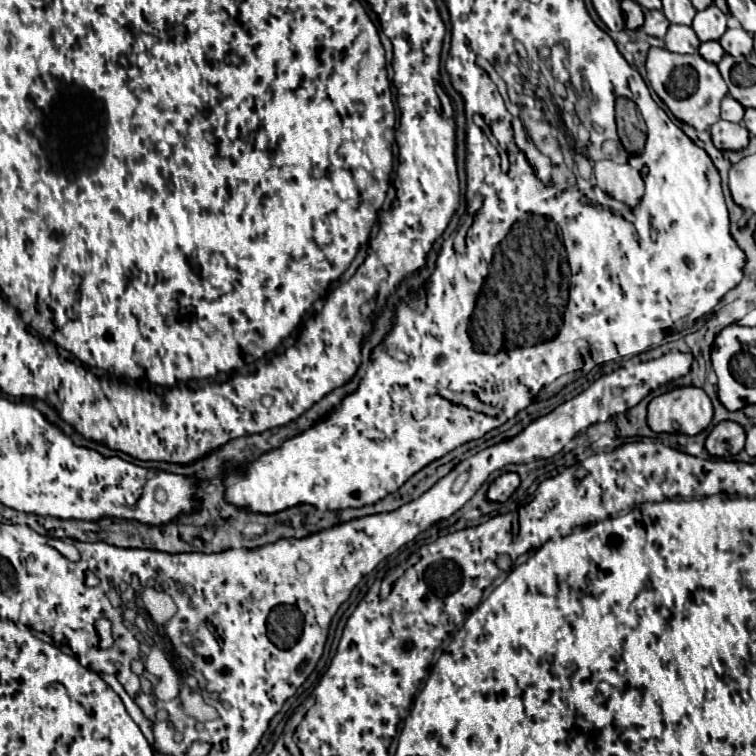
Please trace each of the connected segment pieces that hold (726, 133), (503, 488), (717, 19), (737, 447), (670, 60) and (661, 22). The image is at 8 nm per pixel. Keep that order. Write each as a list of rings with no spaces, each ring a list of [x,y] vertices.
[[[723,119],[711,127],[711,137],[717,149],[739,151],[739,149],[745,149],[749,143],[749,131],[743,125],[729,123]]]
[[[505,473],[499,479],[495,479],[487,491],[487,499],[491,503],[503,503],[511,497],[511,493],[519,487],[519,475]]]
[[[709,5],[703,11],[697,11],[697,17],[693,19],[693,31],[697,33],[699,41],[717,41],[725,33],[725,15],[715,7]]]
[[[721,421],[709,433],[705,447],[717,459],[735,457],[745,447],[745,429],[741,429],[741,425],[737,425],[733,421]]]
[[[651,47],[647,55],[647,79],[679,121],[695,127],[697,131],[705,131],[719,119],[719,103],[727,95],[727,83],[723,81],[717,65],[705,61],[699,53],[679,55]]]
[[[645,9],[643,13],[645,13],[645,23],[643,23],[645,33],[651,37],[663,39],[669,27],[669,21],[665,21],[665,15],[661,11],[649,11],[649,9]]]

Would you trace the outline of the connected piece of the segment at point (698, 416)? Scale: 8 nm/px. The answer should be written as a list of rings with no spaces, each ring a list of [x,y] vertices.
[[[679,387],[669,393],[663,393],[649,403],[649,415],[647,425],[655,433],[675,433],[675,429],[683,435],[699,435],[711,425],[713,419],[713,405],[707,393],[699,387]]]

